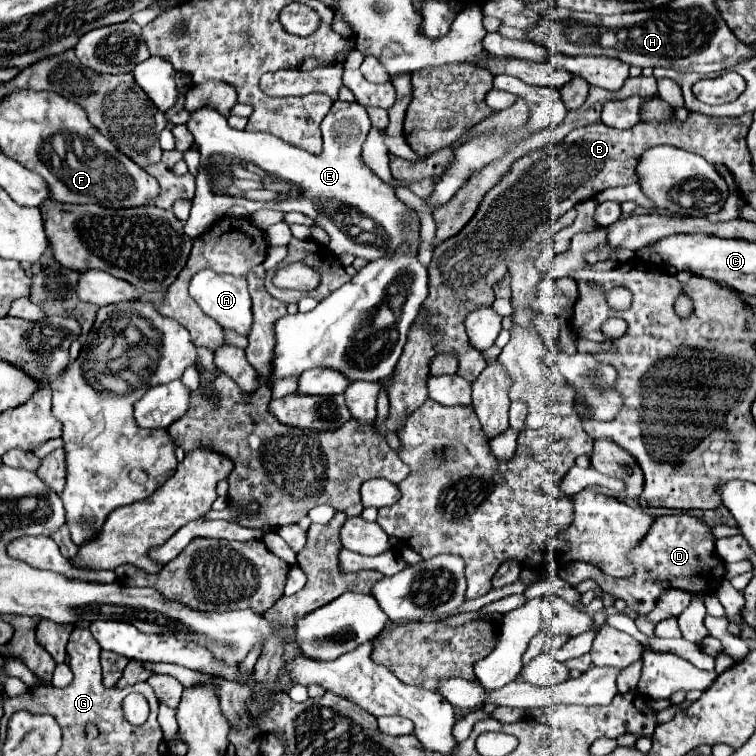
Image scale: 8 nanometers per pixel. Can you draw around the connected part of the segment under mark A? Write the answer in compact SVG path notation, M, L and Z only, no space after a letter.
M204 268L204 270L196 272L194 278L190 280L188 292L190 292L192 300L202 308L202 312L208 314L210 318L214 318L220 326L236 330L238 334L244 334L244 336L248 334L250 322L252 322L252 302L250 302L250 294L248 294L244 278L232 280L230 276L222 276L210 268Z

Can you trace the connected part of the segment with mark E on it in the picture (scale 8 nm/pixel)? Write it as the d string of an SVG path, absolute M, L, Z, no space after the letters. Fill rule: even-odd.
M336 100L332 104L330 114L327 114L321 124L323 134L323 148L320 154L312 154L308 150L302 150L290 142L284 142L282 138L270 134L270 132L246 132L246 130L234 130L228 126L226 118L216 112L214 108L200 108L192 114L188 120L188 130L194 136L194 142L200 148L200 172L196 176L196 196L192 200L192 210L190 218L184 224L184 232L190 238L198 238L206 230L210 230L212 222L224 212L240 204L248 212L256 212L262 208L270 210L280 210L280 212L302 212L308 218L316 222L316 226L324 228L330 236L330 250L336 256L342 254L352 254L360 256L364 260L374 260L382 258L386 254L392 254L398 244L406 240L406 234L402 230L402 218L408 212L408 206L402 204L394 196L394 190L382 182L362 160L362 144L366 140L366 134L372 126L372 120L366 112L364 106L358 102L340 102ZM222 154L222 156L220 156ZM220 158L224 160L246 160L256 166L260 166L266 174L274 174L282 178L284 182L292 182L302 188L302 196L296 200L286 200L286 202L254 202L246 198L234 198L222 190L218 190L218 172L220 172ZM334 200L336 204L342 204L346 208L356 208L360 214L372 218L376 224L368 226L364 224L346 224L344 228L336 226L334 220L328 218L324 210L324 202Z

